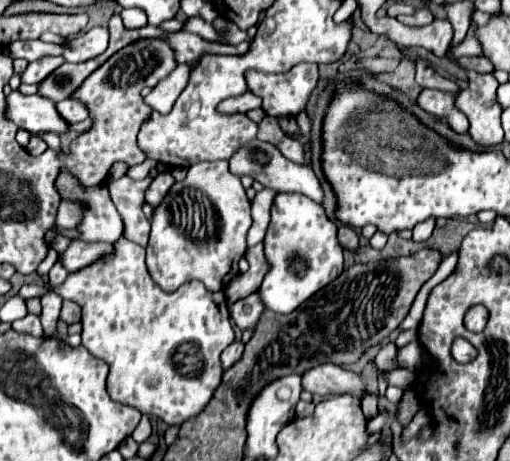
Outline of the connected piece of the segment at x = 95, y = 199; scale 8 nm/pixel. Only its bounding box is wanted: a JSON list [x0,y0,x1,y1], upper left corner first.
[57,173,123,243]

